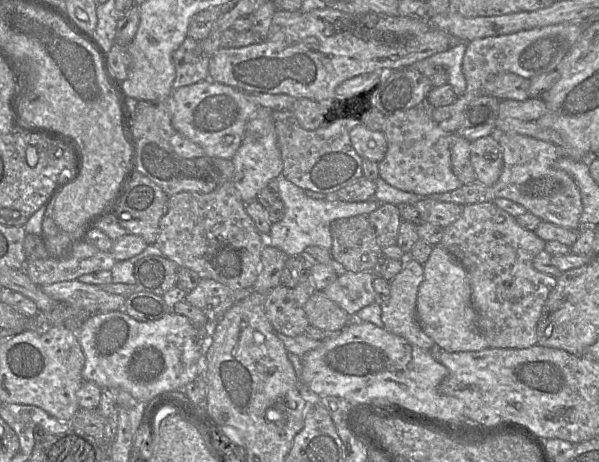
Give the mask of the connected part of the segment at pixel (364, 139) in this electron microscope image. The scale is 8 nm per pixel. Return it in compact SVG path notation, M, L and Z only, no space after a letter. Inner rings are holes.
M363 124L353 126L349 131L353 148L362 159L379 163L385 157L387 140L381 131L371 131Z

